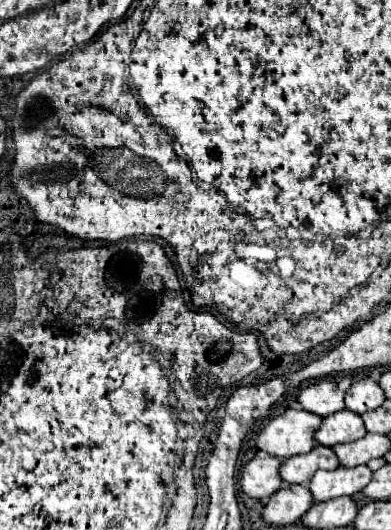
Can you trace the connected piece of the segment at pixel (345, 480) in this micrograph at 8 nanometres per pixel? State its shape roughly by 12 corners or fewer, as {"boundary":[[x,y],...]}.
{"boundary":[[367,465],[317,471],[309,481],[315,501],[355,495],[371,481]]}

